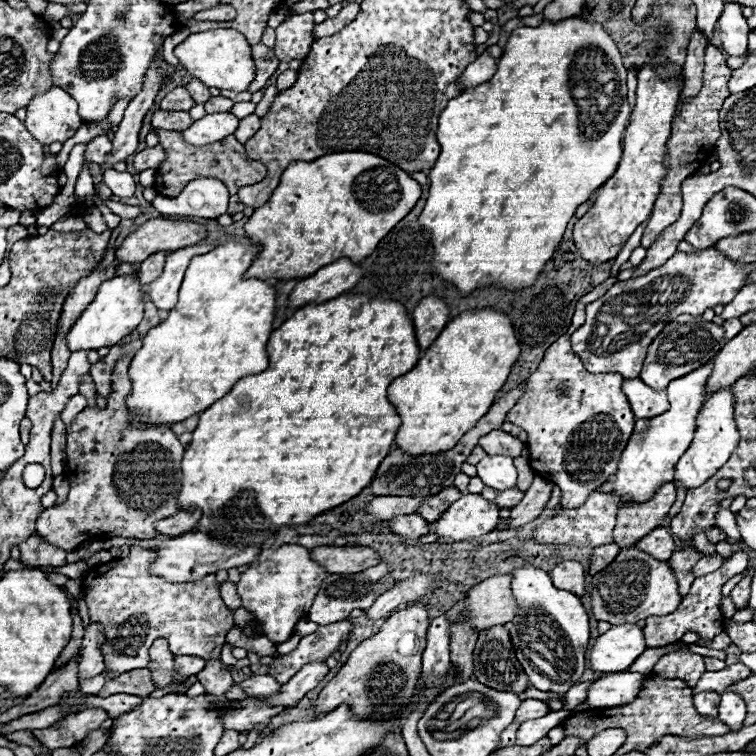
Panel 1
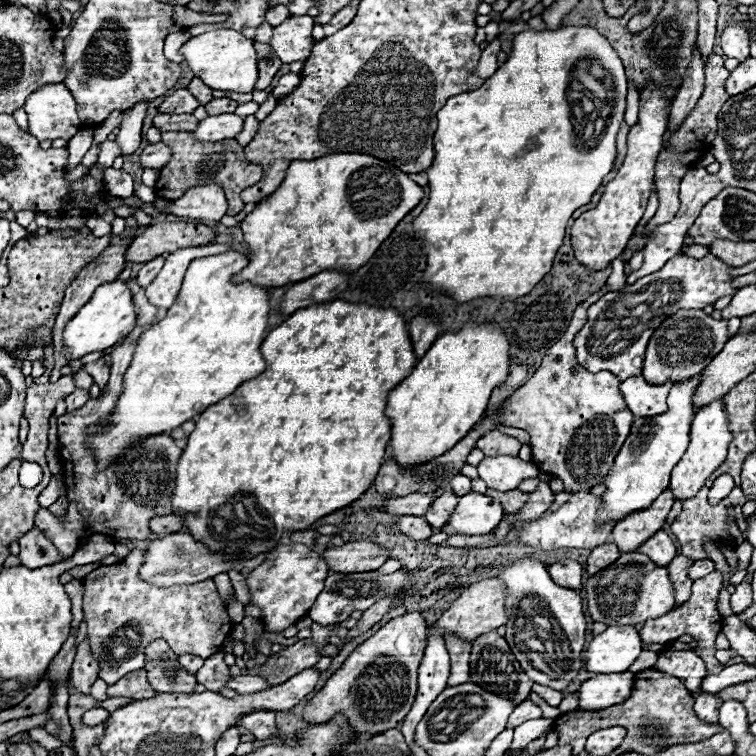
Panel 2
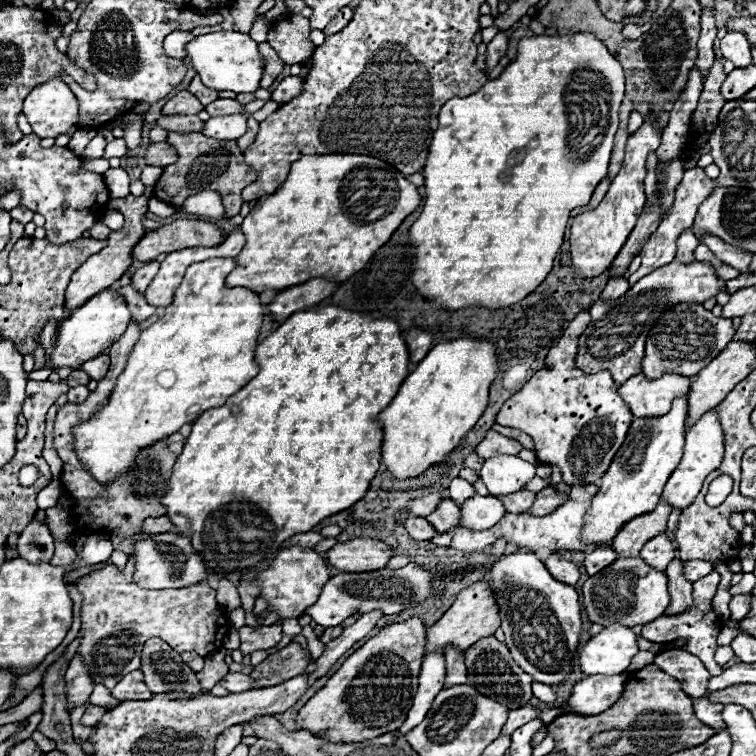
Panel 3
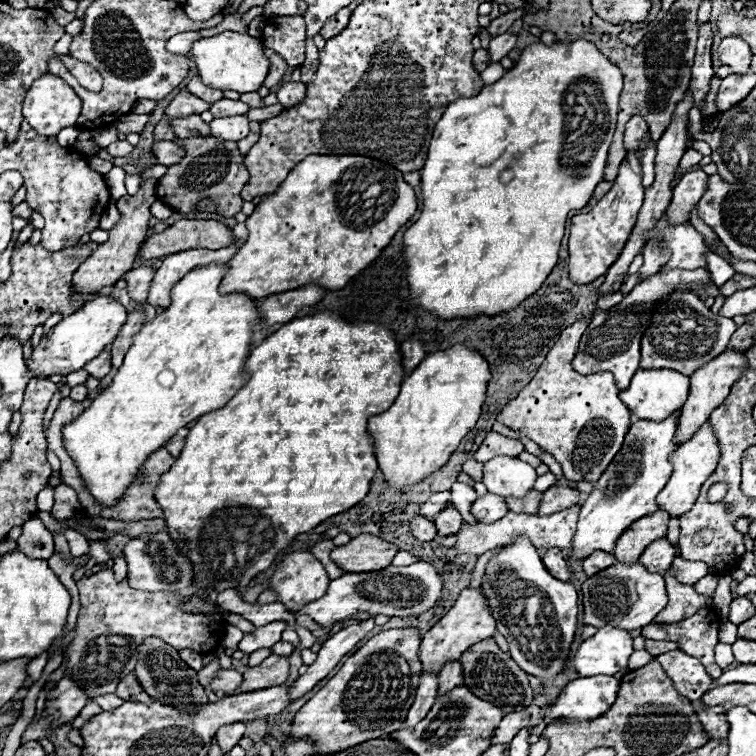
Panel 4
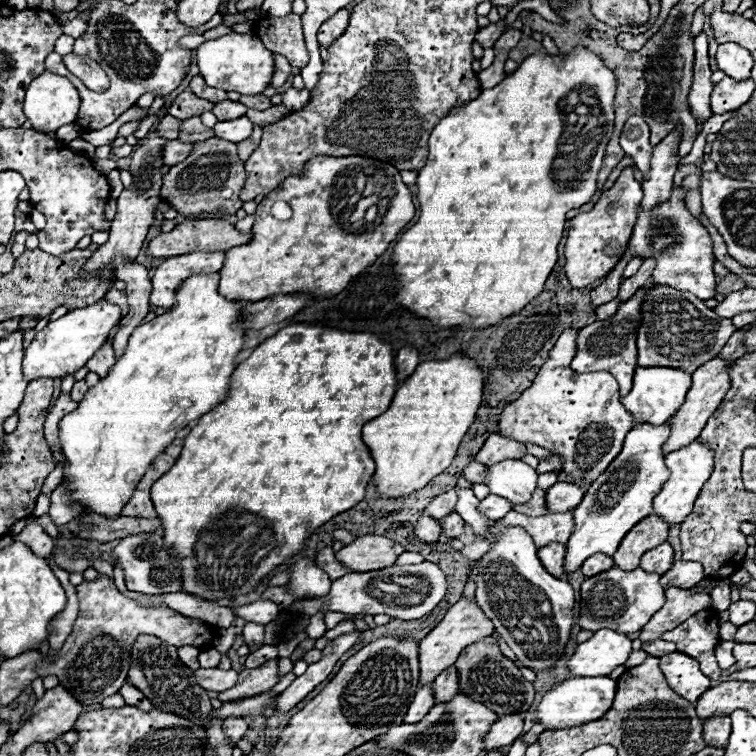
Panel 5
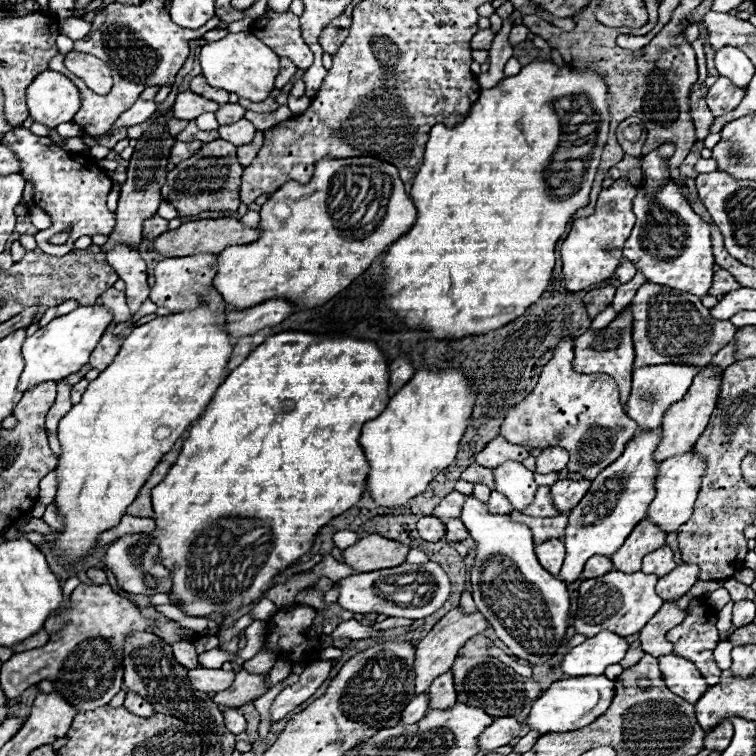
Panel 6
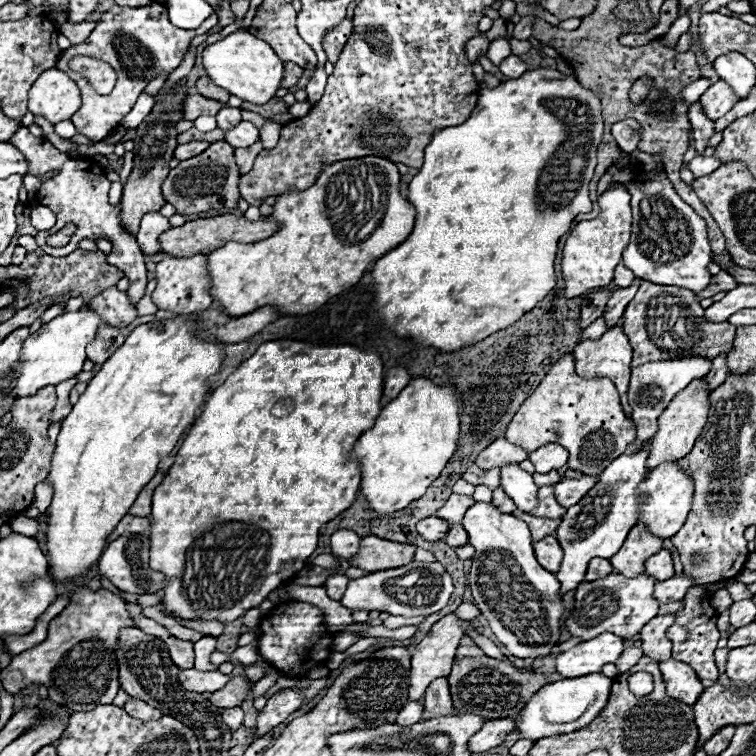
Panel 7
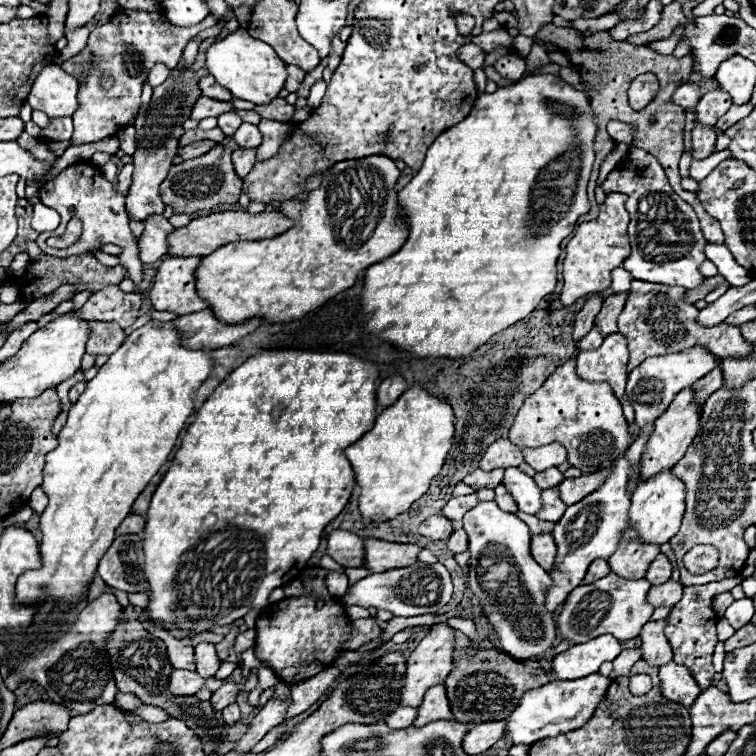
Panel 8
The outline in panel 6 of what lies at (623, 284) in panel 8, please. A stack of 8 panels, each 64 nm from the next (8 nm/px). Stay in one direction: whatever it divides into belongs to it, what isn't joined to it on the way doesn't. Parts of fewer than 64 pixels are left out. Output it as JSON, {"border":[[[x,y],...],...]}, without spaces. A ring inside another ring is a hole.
{"border":[[[622,260],[620,266],[618,266],[618,270],[616,270],[616,280],[618,280],[620,284],[624,284],[624,282],[630,280],[634,274],[636,274],[636,268],[634,268],[628,260]]]}

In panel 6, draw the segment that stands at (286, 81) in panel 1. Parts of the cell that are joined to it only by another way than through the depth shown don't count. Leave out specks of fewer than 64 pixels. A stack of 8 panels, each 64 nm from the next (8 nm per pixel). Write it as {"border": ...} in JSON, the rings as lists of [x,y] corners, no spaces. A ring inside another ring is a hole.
{"border":[[[290,96],[290,100],[288,100],[288,108],[292,110],[294,116],[306,112],[308,106],[310,106],[310,98],[308,98],[308,96],[302,96],[302,98],[294,98],[294,96]]]}

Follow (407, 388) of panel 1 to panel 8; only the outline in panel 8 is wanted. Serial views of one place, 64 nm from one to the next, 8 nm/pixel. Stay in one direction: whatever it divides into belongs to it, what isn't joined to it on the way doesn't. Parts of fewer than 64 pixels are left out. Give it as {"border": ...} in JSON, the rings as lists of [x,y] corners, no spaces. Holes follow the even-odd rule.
{"border":[[[402,376],[386,378],[376,390],[376,414],[380,414],[384,408],[386,410],[376,418],[374,428],[366,432],[366,436],[362,436],[358,442],[346,448],[346,458],[354,468],[356,486],[360,488],[358,510],[362,518],[370,522],[394,520],[396,516],[406,512],[418,498],[422,498],[428,492],[432,478],[440,472],[452,444],[452,436],[454,436],[452,406],[444,400],[428,396],[428,392],[420,388],[410,388],[406,392],[404,390],[406,390],[406,382]]]}

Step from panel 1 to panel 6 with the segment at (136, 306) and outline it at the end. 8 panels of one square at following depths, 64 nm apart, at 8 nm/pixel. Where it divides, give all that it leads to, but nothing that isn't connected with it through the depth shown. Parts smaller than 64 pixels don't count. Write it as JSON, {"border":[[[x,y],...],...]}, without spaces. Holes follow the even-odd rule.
{"border":[[[80,306],[66,316],[54,318],[48,326],[28,336],[22,344],[22,356],[26,360],[26,366],[20,376],[20,392],[26,392],[28,388],[34,388],[42,382],[60,382],[70,374],[76,374],[84,364],[88,364],[90,352],[96,348],[96,342],[108,328],[110,320],[112,314],[104,306]]]}

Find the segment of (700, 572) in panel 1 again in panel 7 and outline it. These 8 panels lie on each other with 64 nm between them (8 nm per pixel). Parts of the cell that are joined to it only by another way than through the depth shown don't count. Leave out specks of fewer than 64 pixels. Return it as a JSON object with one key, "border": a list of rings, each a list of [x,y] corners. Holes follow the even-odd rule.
{"border":[[[672,576],[664,582],[658,582],[654,586],[654,596],[660,604],[668,604],[668,602],[676,602],[682,600],[686,590],[692,586],[692,578],[688,576]]]}

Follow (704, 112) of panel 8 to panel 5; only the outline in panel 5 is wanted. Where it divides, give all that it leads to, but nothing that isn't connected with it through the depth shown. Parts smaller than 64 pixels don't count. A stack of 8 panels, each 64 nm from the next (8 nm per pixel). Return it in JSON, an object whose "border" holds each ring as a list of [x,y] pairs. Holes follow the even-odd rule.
{"border":[[[722,78],[712,94],[710,94],[710,106],[714,114],[724,114],[730,110],[740,108],[742,104],[748,102],[748,98],[754,92],[754,82],[752,80],[744,80],[744,82],[736,82],[732,78]]]}

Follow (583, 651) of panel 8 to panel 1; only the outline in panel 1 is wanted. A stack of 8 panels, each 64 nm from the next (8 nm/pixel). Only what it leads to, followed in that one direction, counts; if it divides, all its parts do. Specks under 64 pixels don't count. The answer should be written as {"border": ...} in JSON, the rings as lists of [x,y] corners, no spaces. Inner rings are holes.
{"border":[[[636,624],[612,626],[608,632],[600,634],[590,648],[588,662],[594,672],[624,672],[634,660],[646,650],[642,628]]]}

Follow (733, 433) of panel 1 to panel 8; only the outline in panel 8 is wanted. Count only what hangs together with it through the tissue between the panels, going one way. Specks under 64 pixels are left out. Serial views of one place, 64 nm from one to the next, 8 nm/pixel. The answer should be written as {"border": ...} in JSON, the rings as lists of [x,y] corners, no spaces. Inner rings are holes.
{"border":[[[662,470],[654,478],[640,482],[636,492],[632,494],[632,506],[630,506],[630,518],[628,524],[640,534],[642,544],[666,544],[676,532],[680,530],[680,522],[686,508],[686,492],[684,484],[672,476],[670,470]]]}

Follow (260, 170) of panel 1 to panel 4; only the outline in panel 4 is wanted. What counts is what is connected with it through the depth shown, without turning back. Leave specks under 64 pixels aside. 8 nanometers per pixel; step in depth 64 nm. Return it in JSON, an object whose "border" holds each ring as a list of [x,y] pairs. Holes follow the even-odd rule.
{"border":[[[214,136],[208,138],[188,138],[178,140],[186,148],[186,156],[180,164],[174,164],[168,168],[168,172],[158,180],[158,200],[168,204],[180,214],[198,212],[198,202],[204,198],[210,198],[216,206],[216,212],[232,218],[242,210],[242,198],[240,190],[244,184],[248,184],[248,170],[244,166],[244,158],[240,156],[234,142],[216,140]]]}

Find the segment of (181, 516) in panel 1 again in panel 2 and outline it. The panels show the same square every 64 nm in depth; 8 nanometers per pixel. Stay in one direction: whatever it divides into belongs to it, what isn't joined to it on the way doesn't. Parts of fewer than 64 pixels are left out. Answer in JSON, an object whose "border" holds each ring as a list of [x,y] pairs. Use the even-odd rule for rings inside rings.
{"border":[[[172,514],[160,516],[160,518],[152,518],[148,526],[150,526],[150,530],[154,534],[174,534],[174,532],[182,532],[184,530],[180,518],[172,516]]]}

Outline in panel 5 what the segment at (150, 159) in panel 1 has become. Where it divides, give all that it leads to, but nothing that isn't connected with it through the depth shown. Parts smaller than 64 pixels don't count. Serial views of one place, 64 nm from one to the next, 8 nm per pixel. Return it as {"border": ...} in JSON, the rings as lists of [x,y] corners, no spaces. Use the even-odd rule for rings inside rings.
{"border":[[[170,140],[164,146],[164,164],[180,164],[180,160],[186,160],[186,156],[192,152],[192,142],[180,142],[180,140]]]}

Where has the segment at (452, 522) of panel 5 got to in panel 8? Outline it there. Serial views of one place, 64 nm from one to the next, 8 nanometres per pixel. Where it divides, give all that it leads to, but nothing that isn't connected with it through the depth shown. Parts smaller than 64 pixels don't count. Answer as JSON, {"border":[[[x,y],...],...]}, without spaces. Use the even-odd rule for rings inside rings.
{"border":[[[462,528],[454,530],[454,534],[448,538],[448,550],[452,554],[460,554],[460,552],[466,552],[468,548],[468,538],[466,538],[466,532]]]}

